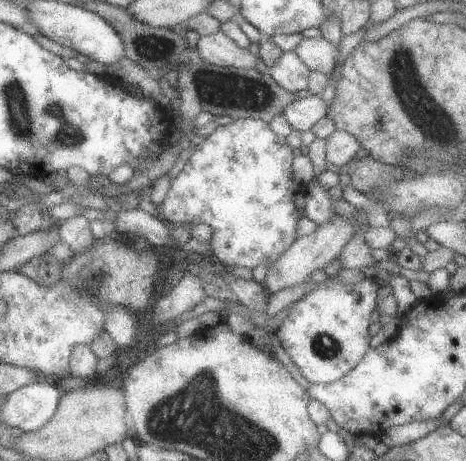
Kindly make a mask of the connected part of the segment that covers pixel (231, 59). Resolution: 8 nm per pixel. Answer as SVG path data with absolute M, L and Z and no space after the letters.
M222 30L202 36L198 40L196 52L203 62L246 70L254 69L259 57L250 52L249 48L240 48Z

